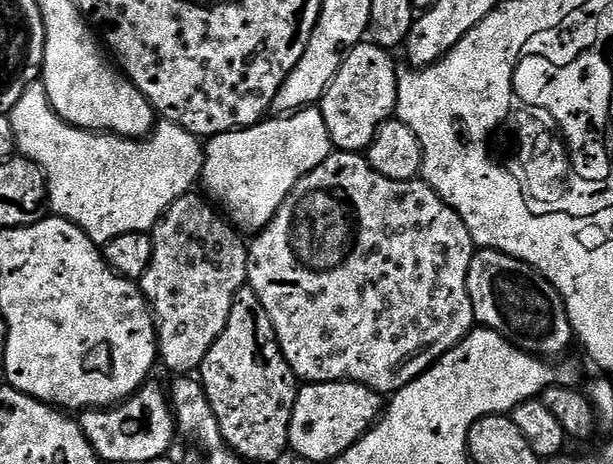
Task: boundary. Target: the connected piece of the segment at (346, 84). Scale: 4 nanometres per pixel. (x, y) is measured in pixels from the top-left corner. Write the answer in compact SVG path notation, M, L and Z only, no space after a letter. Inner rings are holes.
M372 42L356 44L354 48L344 53L339 70L335 78L327 86L321 98L319 110L323 114L323 122L327 122L327 134L333 143L334 149L342 152L364 153L371 146L375 134L386 124L394 119L397 111L397 78L399 68L393 65L393 60L386 49Z

